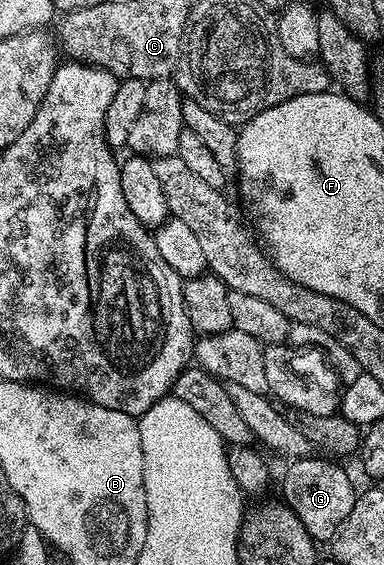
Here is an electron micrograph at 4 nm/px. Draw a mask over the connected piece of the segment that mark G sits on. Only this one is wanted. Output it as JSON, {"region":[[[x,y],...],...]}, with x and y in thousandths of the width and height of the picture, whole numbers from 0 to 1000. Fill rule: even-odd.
{"region":[[[836,805],[776,809],[750,818],[753,832],[732,851],[729,878],[740,892],[779,912],[789,933],[799,933],[826,961],[865,959],[880,933],[898,924],[904,912],[914,912],[914,897],[924,897],[935,878],[932,867],[919,867],[919,851],[898,839],[896,827],[875,819],[888,821]]]}

